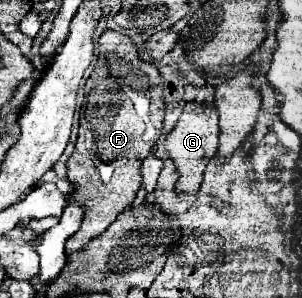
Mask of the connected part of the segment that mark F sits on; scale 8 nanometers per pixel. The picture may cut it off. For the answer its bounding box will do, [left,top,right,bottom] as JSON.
[66,30,164,256]

